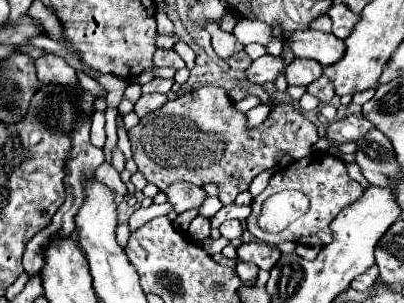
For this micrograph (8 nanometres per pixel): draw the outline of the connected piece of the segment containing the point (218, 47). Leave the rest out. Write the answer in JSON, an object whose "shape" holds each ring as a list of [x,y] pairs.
{"shape":[[[209,21],[205,29],[209,32],[212,39],[212,46],[221,59],[227,59],[229,55],[243,51],[243,45],[237,41],[237,37],[230,33],[222,32],[219,27],[219,21]]]}

